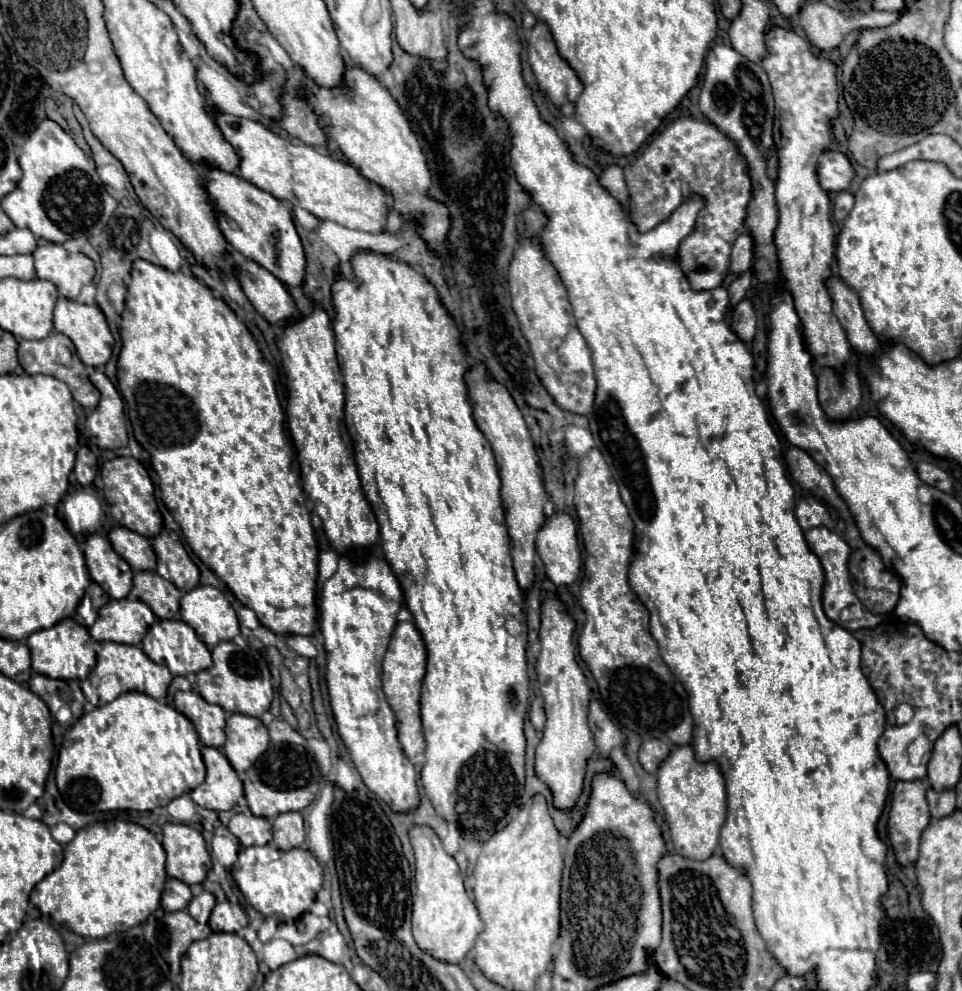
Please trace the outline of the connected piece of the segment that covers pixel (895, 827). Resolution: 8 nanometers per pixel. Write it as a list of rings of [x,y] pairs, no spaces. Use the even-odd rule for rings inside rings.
[[[923,779],[897,781],[895,787],[893,787],[893,799],[891,799],[891,809],[889,809],[889,839],[891,839],[891,845],[893,845],[895,857],[901,865],[909,865],[909,863],[917,861],[921,833],[931,823],[925,793],[927,793],[927,785],[925,785]]]

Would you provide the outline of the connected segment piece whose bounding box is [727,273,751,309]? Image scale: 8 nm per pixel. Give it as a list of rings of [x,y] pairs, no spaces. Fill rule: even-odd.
[[[745,273],[745,275],[741,275],[739,279],[735,279],[731,285],[729,285],[729,301],[731,301],[731,309],[745,297],[745,293],[747,293],[747,289],[749,289],[749,285],[751,285],[751,273]]]

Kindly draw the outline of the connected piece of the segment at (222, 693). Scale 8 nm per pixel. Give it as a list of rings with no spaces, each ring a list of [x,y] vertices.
[[[233,641],[217,643],[211,649],[211,655],[213,655],[213,667],[197,673],[197,689],[201,697],[209,703],[221,705],[225,711],[261,717],[273,701],[271,673],[267,669],[263,655],[255,649],[241,649]]]

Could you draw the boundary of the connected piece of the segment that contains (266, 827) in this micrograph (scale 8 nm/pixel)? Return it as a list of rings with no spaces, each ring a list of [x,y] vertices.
[[[235,813],[229,821],[229,831],[241,841],[243,847],[267,845],[273,839],[271,821],[265,817]]]

